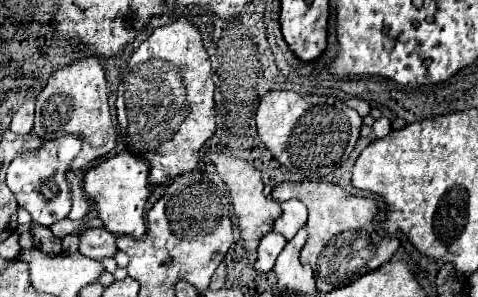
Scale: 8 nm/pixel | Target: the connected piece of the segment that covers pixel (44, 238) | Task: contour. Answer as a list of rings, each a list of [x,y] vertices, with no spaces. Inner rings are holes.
[[[33,226],[31,228],[31,234],[35,238],[35,246],[43,252],[57,252],[61,254],[61,240],[53,236],[53,232],[49,228],[43,228],[43,226]]]

